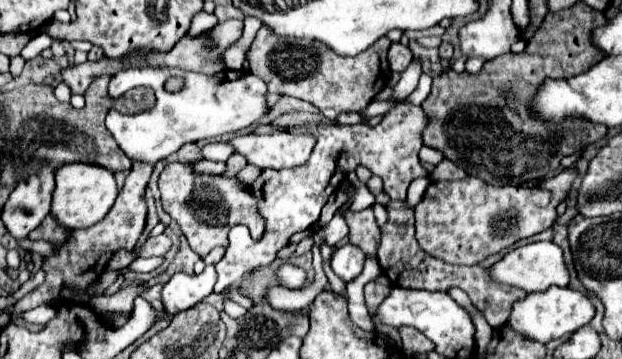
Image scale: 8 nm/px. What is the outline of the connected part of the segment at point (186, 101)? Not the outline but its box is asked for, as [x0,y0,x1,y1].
[107,68,267,164]

